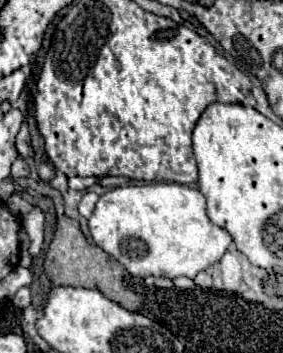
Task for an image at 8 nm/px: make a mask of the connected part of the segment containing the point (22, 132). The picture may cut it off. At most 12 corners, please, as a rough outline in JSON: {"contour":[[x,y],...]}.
{"contour":[[26,122],[16,136],[22,158],[32,156],[30,131]]}

